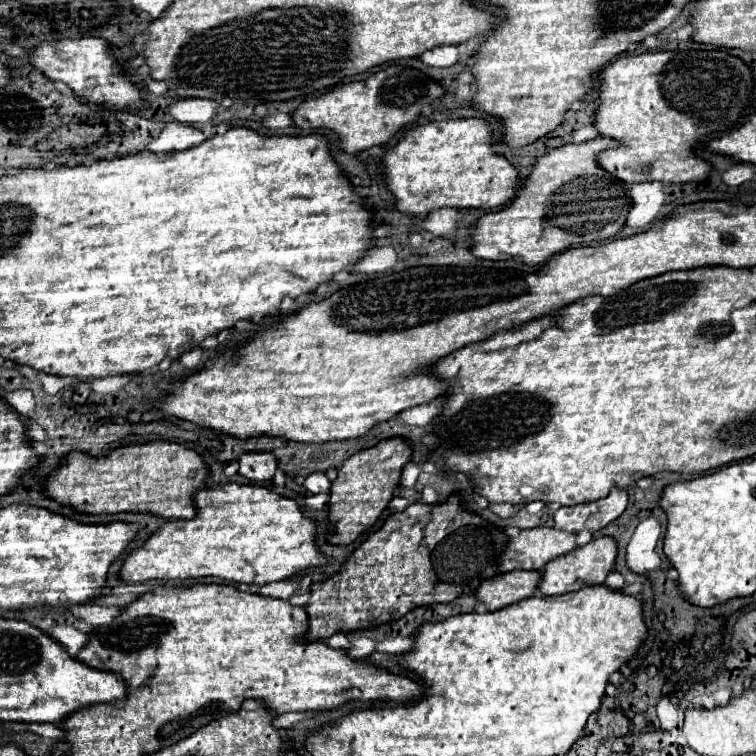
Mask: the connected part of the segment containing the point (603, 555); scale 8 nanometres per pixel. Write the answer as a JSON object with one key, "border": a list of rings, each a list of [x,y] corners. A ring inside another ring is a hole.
{"border":[[[610,536],[594,538],[586,546],[580,546],[578,550],[566,554],[554,562],[548,562],[548,566],[544,566],[544,570],[542,570],[540,592],[546,596],[560,596],[560,594],[578,592],[584,586],[602,584],[606,580],[608,572],[612,572],[616,566],[616,554],[618,554],[618,544],[614,538],[610,538]]]}

